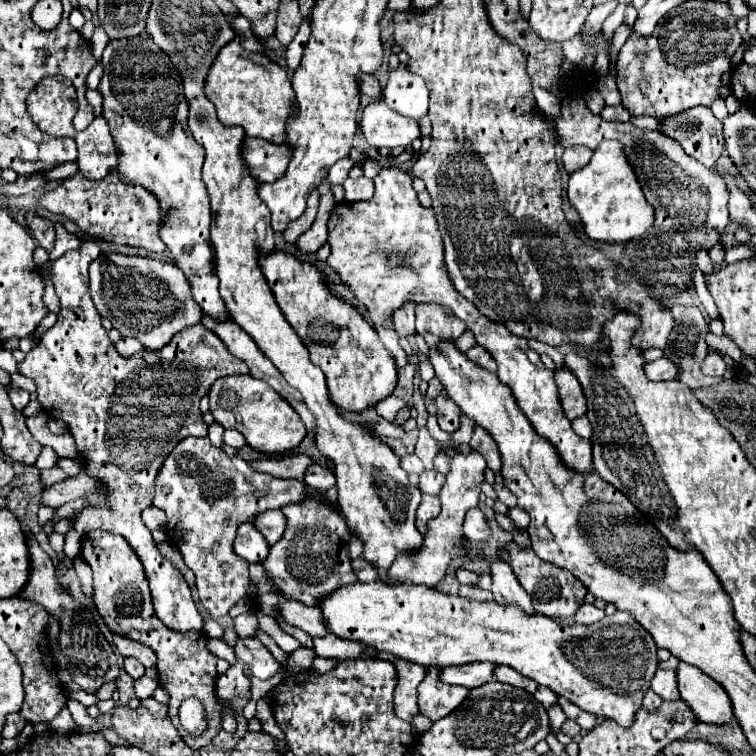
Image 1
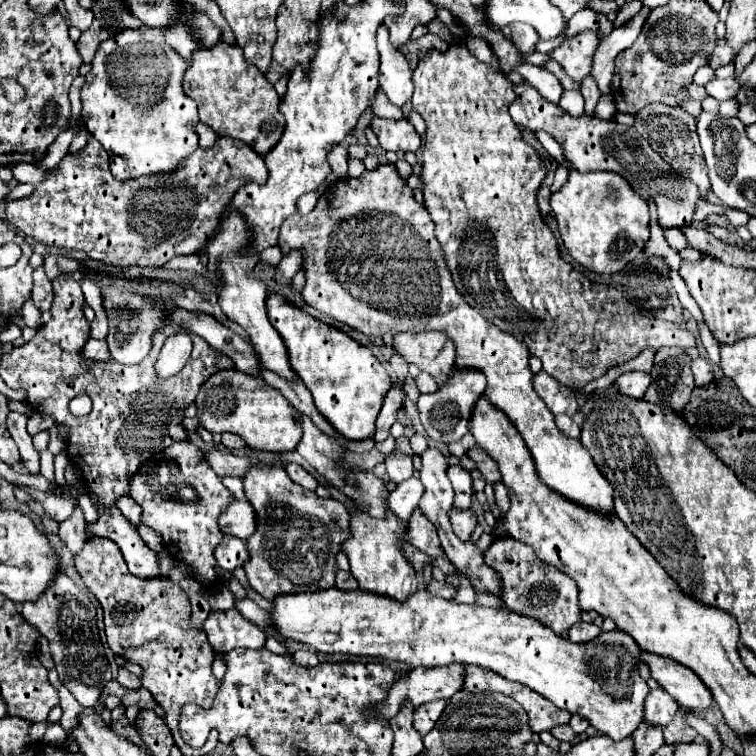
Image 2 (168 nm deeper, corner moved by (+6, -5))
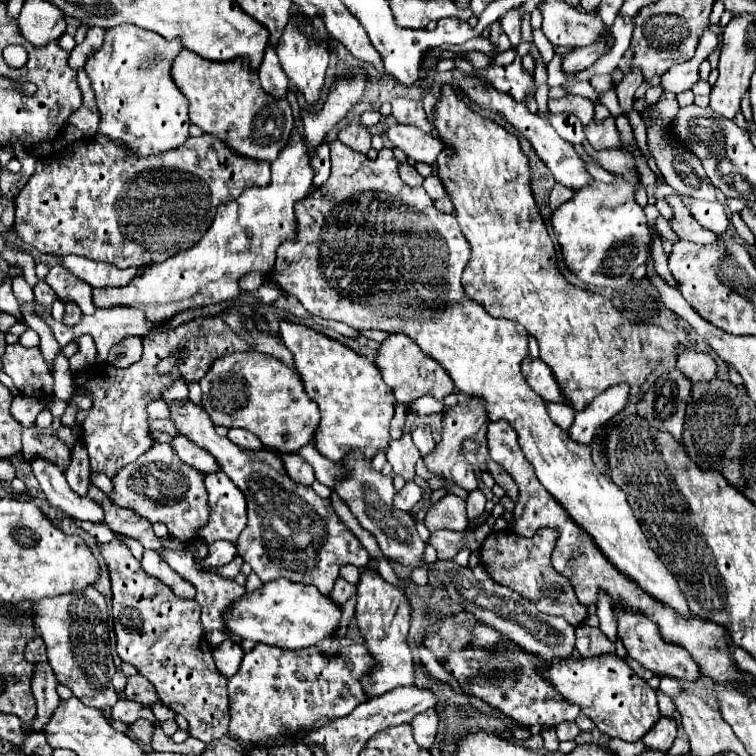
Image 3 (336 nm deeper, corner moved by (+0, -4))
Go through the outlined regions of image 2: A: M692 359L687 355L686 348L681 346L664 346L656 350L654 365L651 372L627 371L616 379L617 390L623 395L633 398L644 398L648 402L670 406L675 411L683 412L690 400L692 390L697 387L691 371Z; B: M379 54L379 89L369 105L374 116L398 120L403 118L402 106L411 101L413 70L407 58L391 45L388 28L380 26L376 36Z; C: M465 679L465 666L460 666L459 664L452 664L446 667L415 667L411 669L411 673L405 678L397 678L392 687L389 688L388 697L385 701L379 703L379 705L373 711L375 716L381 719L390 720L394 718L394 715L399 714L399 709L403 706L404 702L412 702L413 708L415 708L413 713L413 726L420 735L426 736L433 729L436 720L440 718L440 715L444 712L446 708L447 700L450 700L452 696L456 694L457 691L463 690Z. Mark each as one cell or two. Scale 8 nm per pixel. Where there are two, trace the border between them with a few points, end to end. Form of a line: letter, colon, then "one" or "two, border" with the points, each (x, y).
A: two, border (651, 372), (650, 381), (642, 395), (643, 397)
B: two, border (379, 89), (391, 102), (401, 108)
C: two, border (446, 700), (443, 698), (431, 700), (414, 707)

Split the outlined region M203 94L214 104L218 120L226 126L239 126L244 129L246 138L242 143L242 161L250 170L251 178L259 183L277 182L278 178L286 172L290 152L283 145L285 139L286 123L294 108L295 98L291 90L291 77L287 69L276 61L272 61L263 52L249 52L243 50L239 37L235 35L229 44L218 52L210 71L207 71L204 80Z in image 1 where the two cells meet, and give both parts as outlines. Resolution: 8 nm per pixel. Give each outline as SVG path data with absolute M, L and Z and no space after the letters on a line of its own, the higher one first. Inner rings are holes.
M235 35L229 44L218 52L210 71L204 80L203 94L214 104L218 120L226 126L239 126L244 129L246 137L258 137L273 144L283 144L286 123L294 108L295 98L291 90L291 77L287 69L276 61L272 61L263 52L243 50L239 37Z
M246 137L242 143L242 161L251 178L259 183L277 182L286 172L290 152L283 144L273 144L258 137Z

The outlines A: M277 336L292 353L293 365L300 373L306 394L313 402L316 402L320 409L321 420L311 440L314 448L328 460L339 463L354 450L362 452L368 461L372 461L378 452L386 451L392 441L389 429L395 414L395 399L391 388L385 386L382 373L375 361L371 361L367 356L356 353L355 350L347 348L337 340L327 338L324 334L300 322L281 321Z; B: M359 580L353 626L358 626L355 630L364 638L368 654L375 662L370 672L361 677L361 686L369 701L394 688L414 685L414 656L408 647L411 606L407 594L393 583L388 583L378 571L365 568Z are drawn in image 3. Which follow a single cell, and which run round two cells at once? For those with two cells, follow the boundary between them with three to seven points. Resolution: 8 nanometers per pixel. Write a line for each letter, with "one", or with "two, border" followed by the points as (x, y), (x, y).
A: one
B: one

